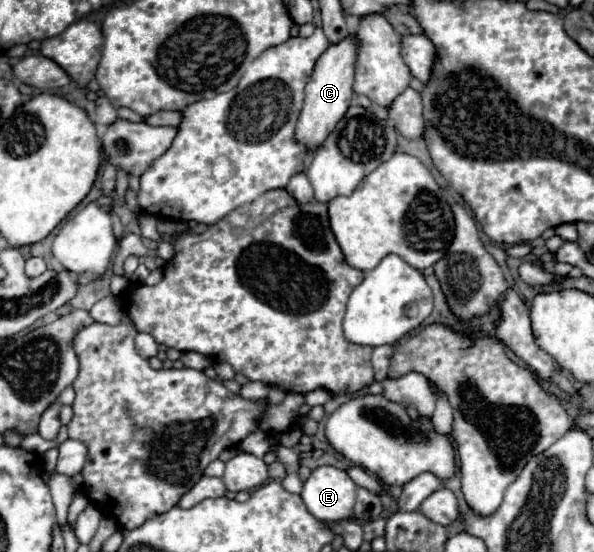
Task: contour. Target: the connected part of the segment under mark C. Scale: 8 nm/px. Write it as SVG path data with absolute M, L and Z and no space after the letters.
M350 36L334 46L328 46L328 50L318 58L316 68L310 76L310 82L306 84L306 98L304 98L304 108L302 114L296 122L294 130L294 140L302 142L306 150L316 150L328 134L336 128L336 124L344 118L346 110L350 108L350 100L354 96L352 92L352 82L354 82L354 60L356 60L356 50L358 44Z

